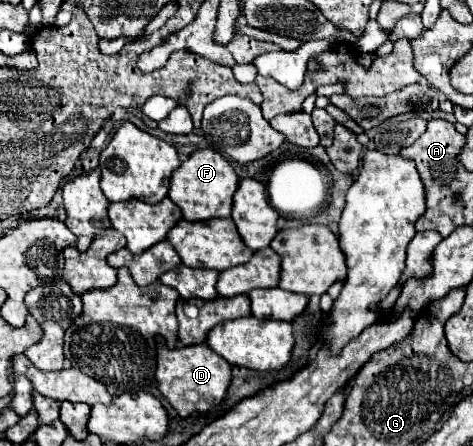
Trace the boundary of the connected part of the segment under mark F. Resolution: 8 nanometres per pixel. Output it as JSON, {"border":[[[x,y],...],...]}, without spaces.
{"border":[[[214,149],[194,151],[170,177],[168,197],[180,207],[186,221],[204,221],[214,217],[230,217],[232,191],[236,191],[238,175],[232,165]]]}

